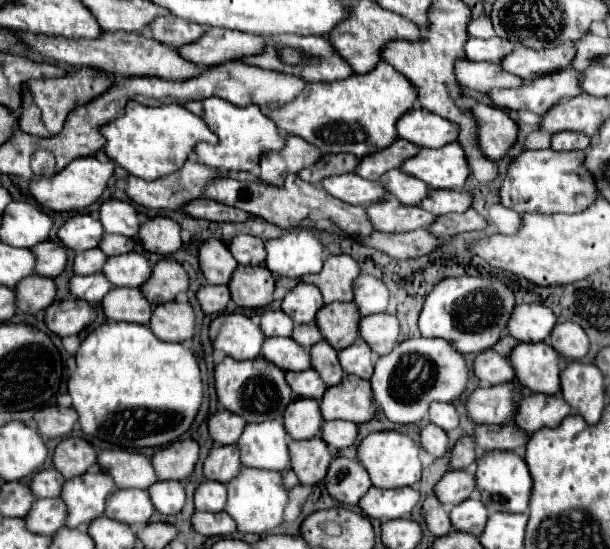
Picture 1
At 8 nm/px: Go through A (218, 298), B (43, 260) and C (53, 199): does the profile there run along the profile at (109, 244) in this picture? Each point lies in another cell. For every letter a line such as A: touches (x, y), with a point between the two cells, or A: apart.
A: apart
B: apart
C: apart

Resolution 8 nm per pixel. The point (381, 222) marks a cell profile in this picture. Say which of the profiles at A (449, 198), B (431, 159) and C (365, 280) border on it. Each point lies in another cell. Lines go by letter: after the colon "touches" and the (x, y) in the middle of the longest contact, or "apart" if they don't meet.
A: touches (428, 211)
B: apart
C: apart

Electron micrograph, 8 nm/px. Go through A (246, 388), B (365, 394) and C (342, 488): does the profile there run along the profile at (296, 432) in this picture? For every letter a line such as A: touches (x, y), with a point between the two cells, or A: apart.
A: touches (286, 407)
B: touches (320, 411)
C: apart

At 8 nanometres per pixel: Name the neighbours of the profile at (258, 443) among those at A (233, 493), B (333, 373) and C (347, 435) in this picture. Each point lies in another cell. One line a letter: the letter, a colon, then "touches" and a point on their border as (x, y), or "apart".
A: touches (260, 468)
B: apart
C: apart

